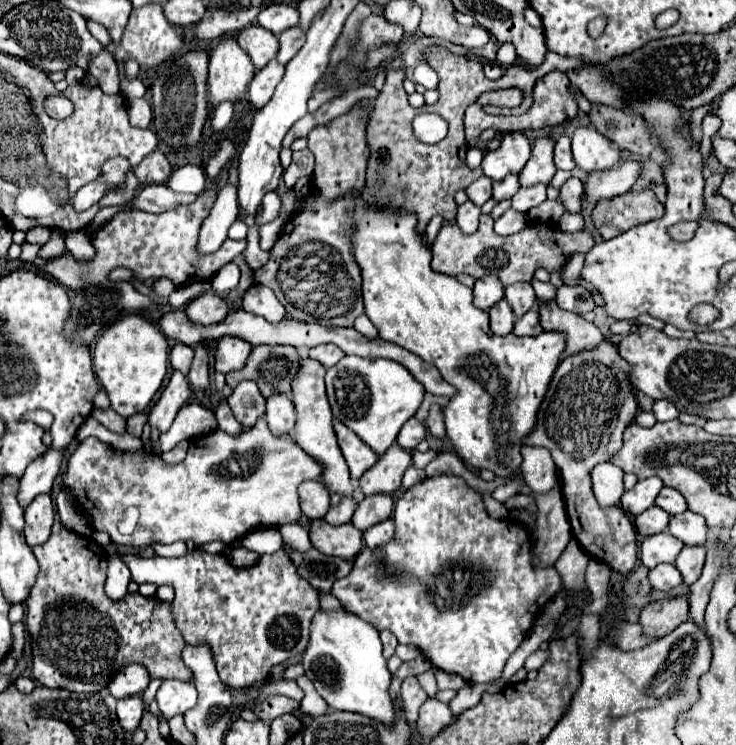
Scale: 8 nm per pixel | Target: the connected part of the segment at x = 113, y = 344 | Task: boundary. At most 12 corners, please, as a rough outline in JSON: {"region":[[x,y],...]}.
{"region":[[141,315],[113,323],[93,369],[121,417],[145,411],[167,339]]}

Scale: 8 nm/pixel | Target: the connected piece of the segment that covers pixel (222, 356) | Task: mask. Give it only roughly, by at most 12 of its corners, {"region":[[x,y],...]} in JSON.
{"region":[[239,337],[217,343],[215,371],[229,373],[245,367],[251,345]]}

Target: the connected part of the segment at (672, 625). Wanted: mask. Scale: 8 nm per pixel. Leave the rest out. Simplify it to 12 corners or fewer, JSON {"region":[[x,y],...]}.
{"region":[[687,595],[647,603],[645,635],[665,637],[689,619]]}

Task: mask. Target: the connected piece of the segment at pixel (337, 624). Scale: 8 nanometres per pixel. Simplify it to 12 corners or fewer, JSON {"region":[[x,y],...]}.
{"region":[[319,611],[303,667],[331,709],[395,725],[379,631]]}

